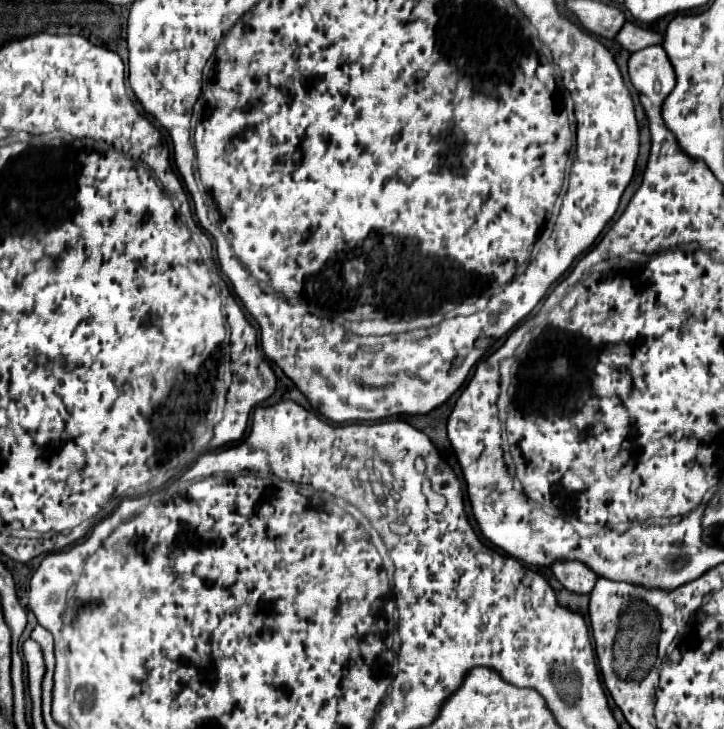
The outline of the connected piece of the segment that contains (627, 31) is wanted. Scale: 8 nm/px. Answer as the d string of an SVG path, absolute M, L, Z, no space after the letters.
M625 22L623 28L617 32L615 40L627 48L629 52L637 52L641 48L647 48L647 46L653 46L653 44L661 44L661 34L653 32L653 30L645 30L645 28L639 28L637 24L633 22Z

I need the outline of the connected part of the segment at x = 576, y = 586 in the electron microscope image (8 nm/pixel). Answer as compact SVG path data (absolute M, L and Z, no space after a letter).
M555 560L551 568L557 580L571 592L589 594L595 586L597 574L593 574L591 568L583 566L581 560Z

